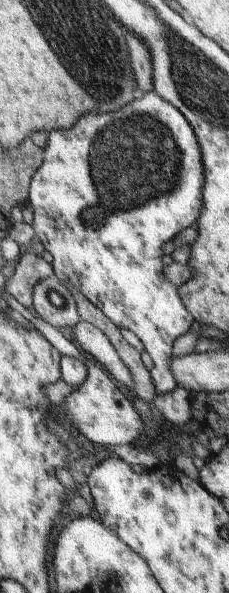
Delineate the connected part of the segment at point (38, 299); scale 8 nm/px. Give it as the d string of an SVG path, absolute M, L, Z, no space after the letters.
M57 277L44 279L34 288L35 314L55 328L68 331L83 319L73 290Z

